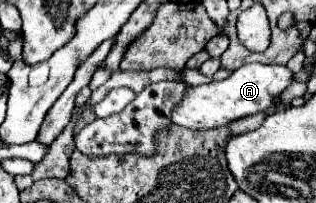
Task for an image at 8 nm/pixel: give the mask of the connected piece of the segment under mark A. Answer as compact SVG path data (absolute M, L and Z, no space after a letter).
M245 64L225 80L215 80L201 86L187 86L183 100L173 108L171 122L183 128L207 130L225 126L237 118L257 114L273 106L273 98L279 96L291 84L291 70L279 64Z

